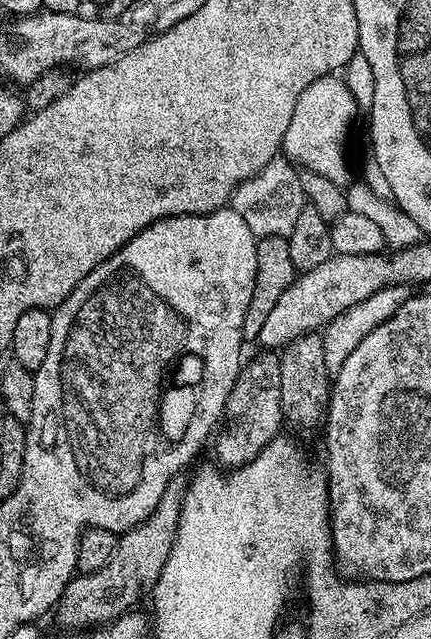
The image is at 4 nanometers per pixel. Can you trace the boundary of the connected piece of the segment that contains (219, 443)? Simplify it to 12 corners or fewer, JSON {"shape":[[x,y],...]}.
{"shape":[[263,351],[229,391],[215,457],[227,471],[280,436],[281,363]]}

